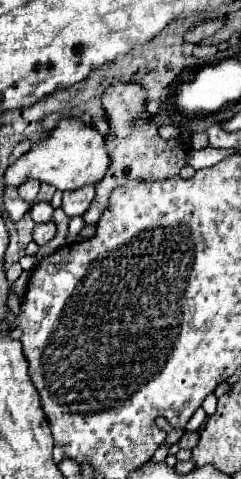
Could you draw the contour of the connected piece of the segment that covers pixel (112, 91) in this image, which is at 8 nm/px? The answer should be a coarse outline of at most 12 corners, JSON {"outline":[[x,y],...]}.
{"outline":[[115,80],[103,106],[111,170],[83,214],[97,224],[115,188],[177,176],[187,146],[147,120],[141,86]]}

